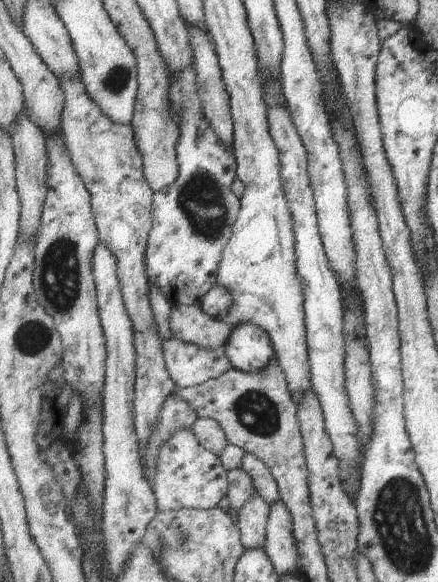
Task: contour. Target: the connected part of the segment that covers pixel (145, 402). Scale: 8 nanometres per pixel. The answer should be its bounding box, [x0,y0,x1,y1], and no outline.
[59,75,177,475]

